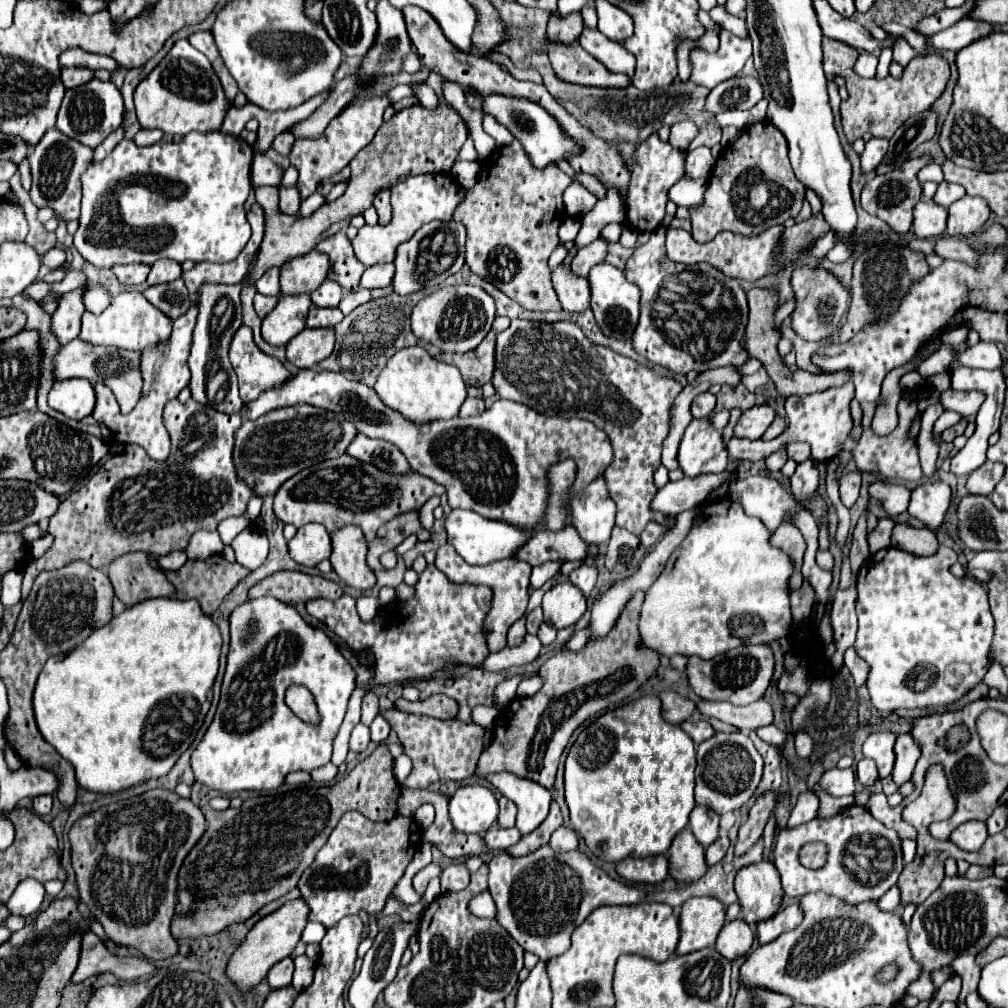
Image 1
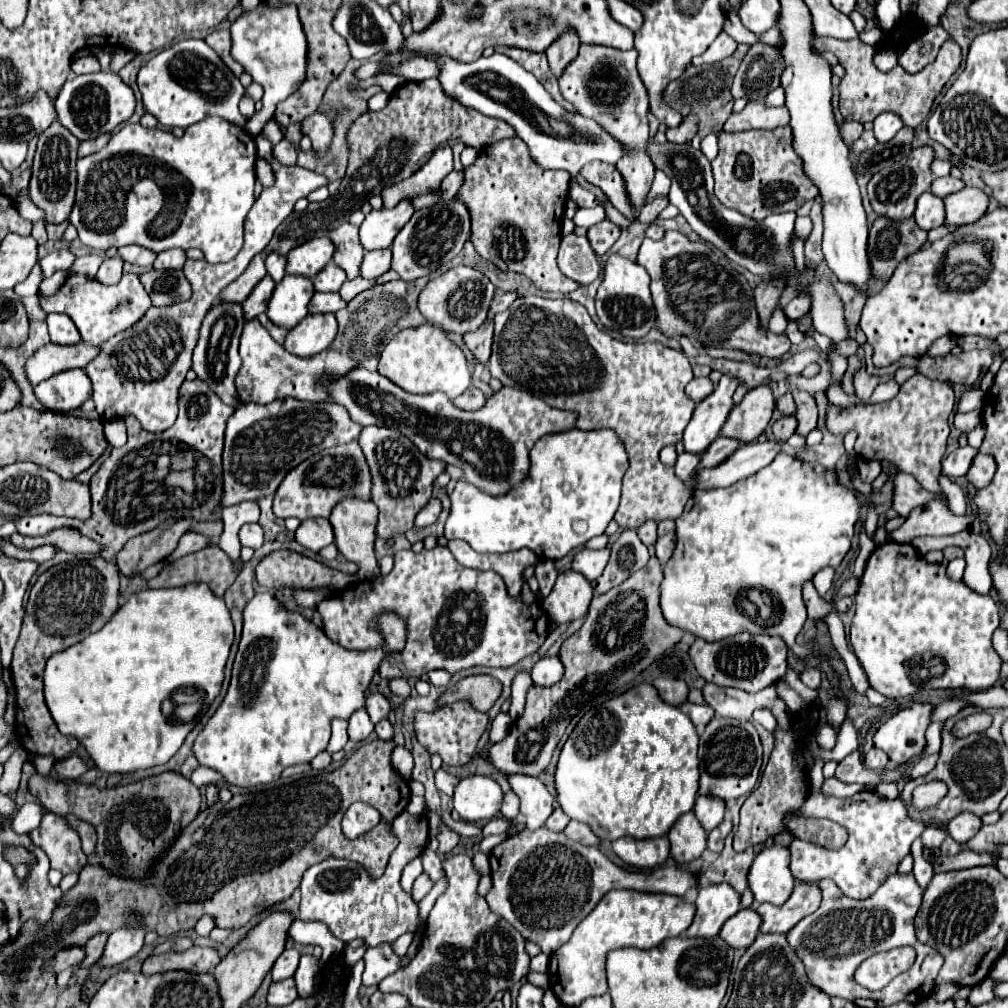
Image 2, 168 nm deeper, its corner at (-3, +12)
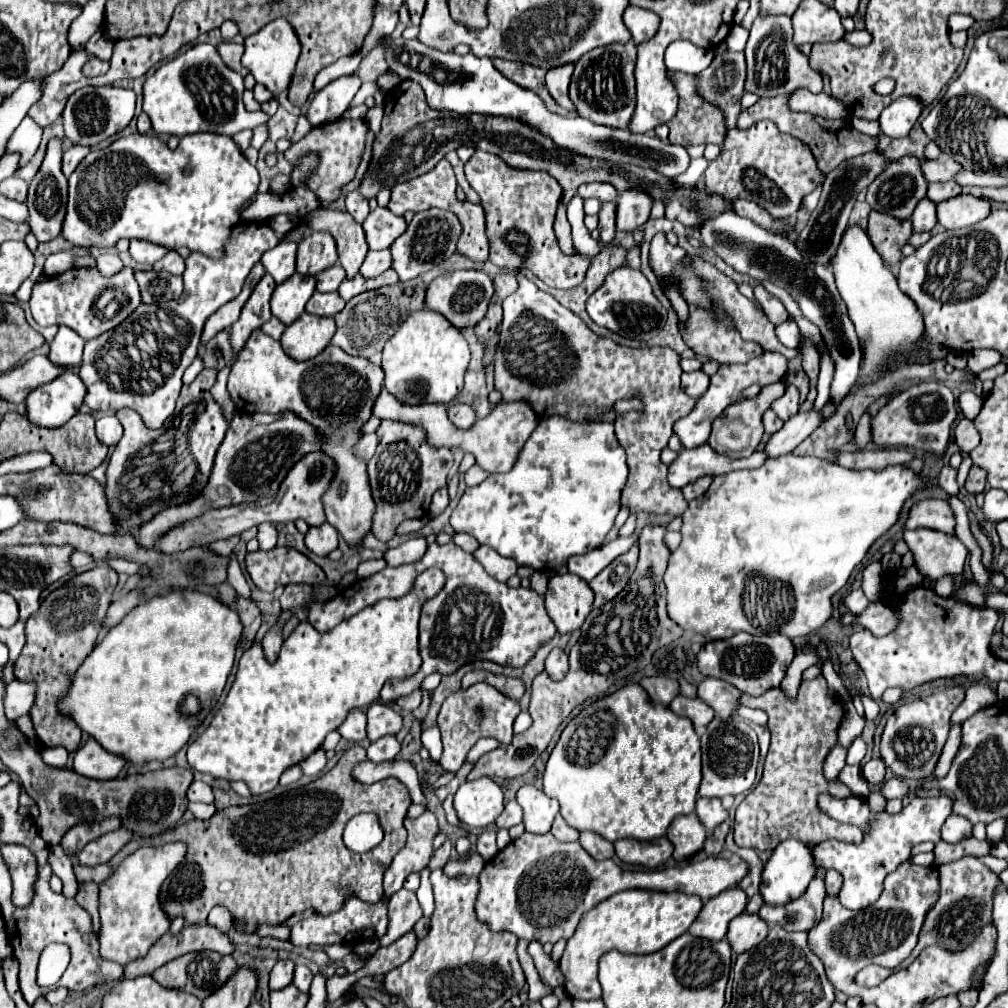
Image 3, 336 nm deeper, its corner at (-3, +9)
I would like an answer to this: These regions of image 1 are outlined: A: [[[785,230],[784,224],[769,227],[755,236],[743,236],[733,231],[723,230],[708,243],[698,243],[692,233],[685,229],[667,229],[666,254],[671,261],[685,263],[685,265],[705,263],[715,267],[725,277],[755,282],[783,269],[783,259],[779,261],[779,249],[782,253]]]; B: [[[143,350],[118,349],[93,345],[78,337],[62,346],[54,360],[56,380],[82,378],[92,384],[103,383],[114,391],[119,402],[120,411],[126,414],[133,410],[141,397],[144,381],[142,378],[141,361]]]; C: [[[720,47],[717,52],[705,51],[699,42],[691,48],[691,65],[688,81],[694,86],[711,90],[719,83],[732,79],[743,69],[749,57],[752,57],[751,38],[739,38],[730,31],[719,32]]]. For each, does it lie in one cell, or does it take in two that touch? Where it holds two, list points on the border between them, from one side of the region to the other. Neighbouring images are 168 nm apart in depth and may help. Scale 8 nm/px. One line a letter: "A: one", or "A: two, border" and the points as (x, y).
A: one
B: one
C: one

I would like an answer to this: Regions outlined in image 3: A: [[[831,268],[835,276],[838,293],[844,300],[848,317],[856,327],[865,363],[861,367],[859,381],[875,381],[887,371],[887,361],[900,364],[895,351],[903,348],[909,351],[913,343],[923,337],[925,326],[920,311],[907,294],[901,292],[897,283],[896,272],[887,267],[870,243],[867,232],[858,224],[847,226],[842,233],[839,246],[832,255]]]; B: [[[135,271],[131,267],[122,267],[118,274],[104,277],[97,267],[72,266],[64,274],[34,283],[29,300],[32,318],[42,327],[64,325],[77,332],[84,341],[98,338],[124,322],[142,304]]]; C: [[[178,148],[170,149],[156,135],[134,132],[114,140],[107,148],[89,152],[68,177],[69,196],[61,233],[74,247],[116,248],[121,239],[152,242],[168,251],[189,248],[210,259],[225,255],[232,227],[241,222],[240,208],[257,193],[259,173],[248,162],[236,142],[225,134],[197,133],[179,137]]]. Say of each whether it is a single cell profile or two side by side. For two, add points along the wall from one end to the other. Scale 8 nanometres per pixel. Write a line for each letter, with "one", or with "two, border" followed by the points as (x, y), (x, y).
A: one
B: one
C: one

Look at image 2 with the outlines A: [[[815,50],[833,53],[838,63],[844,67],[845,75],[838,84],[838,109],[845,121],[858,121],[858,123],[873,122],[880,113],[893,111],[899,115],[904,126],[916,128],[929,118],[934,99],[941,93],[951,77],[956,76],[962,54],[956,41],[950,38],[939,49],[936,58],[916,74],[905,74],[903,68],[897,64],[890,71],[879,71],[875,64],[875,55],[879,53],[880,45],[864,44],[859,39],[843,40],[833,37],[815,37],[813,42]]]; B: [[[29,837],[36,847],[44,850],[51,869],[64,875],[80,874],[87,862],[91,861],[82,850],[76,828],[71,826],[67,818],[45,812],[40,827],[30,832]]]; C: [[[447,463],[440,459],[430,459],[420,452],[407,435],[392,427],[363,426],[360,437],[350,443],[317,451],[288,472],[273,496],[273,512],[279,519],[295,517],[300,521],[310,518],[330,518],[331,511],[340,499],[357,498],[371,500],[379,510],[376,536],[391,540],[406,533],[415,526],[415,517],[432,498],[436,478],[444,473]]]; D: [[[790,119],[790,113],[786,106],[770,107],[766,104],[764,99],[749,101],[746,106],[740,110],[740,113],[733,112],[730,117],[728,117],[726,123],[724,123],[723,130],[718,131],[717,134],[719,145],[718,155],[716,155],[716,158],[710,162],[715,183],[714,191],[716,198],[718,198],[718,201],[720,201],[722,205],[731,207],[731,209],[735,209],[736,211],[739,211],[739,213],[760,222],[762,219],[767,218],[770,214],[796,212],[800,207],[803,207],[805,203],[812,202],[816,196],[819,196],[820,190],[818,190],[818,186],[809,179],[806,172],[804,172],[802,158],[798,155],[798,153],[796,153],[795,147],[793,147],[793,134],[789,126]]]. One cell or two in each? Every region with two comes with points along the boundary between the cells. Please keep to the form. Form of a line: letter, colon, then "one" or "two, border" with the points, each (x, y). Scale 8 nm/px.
A: one
B: one
C: two, border (357, 439), (369, 470), (371, 499)
D: two, border (788, 126), (779, 126), (772, 129), (750, 128), (733, 132), (722, 130)

